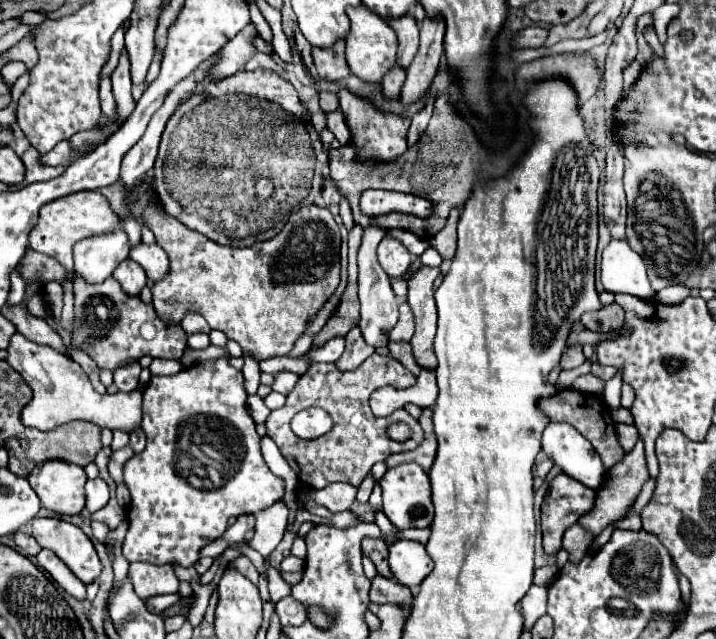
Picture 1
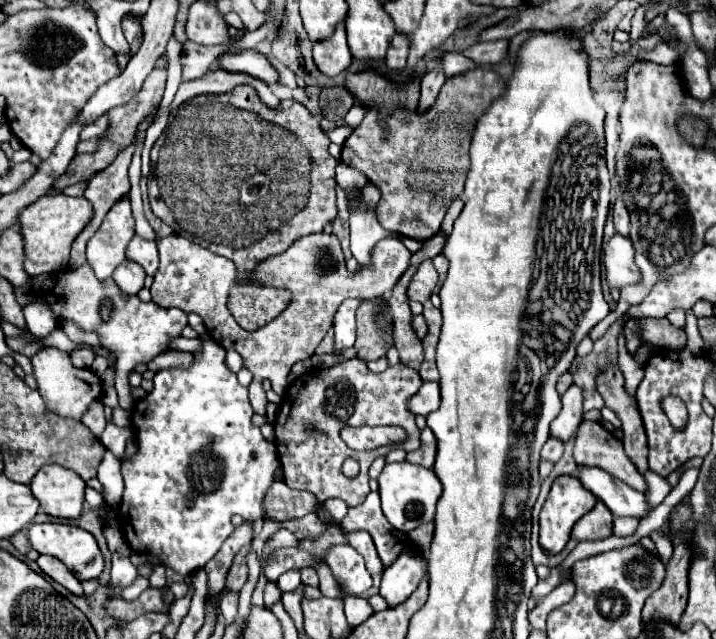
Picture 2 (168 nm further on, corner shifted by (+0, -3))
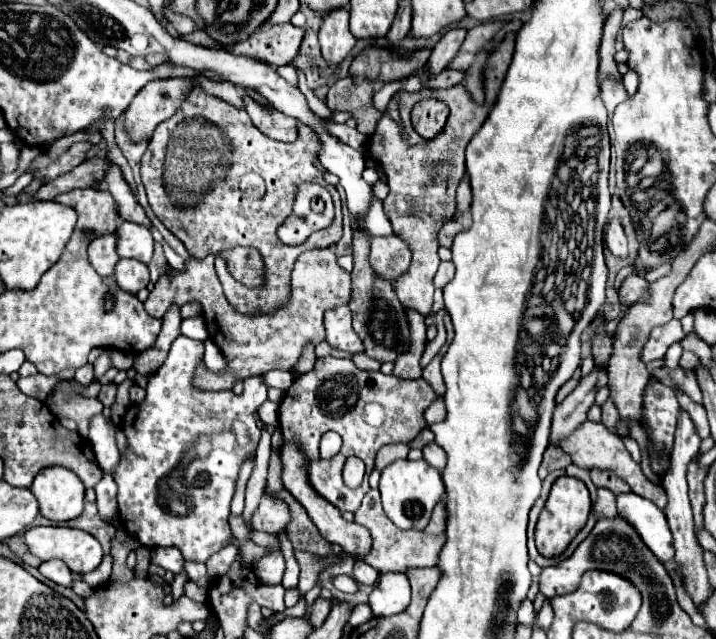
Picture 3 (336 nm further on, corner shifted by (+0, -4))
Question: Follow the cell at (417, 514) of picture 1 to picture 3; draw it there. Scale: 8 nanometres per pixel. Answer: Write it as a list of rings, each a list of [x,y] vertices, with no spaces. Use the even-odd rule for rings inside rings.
[[[399,459],[383,469],[379,491],[381,491],[385,515],[399,529],[419,529],[421,531],[431,519],[433,507],[441,501],[441,497],[445,493],[445,485],[441,481],[441,473],[437,469],[433,469],[431,465],[427,465],[423,459],[419,459],[419,461]]]

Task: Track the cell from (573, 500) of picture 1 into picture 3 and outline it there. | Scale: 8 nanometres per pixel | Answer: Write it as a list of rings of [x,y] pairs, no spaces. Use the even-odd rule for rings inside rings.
[[[567,475],[559,477],[553,483],[549,499],[539,515],[539,521],[537,521],[535,543],[537,543],[539,553],[543,557],[559,557],[567,549],[571,539],[585,527],[589,511],[591,511],[591,499],[589,499],[589,491],[587,491],[585,483],[575,477],[567,477]]]

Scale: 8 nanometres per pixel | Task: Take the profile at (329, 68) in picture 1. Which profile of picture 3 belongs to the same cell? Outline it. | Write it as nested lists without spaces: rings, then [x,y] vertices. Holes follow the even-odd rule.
[[[345,7],[323,17],[323,25],[319,29],[319,45],[323,59],[333,65],[339,65],[351,53],[355,39],[349,31],[349,11]]]

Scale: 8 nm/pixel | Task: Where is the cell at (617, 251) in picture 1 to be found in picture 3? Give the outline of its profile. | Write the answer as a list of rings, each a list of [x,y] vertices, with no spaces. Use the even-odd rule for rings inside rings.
[[[611,221],[609,227],[607,227],[607,235],[605,235],[605,243],[609,247],[609,251],[619,257],[619,259],[625,259],[629,255],[629,243],[627,243],[627,237],[623,233],[623,227],[619,221]]]

